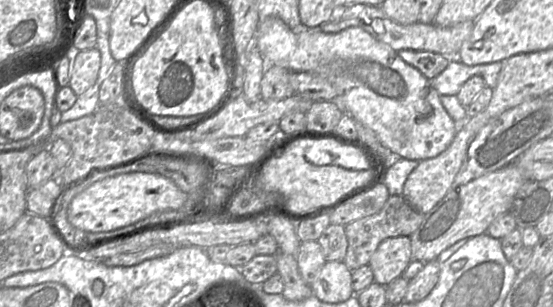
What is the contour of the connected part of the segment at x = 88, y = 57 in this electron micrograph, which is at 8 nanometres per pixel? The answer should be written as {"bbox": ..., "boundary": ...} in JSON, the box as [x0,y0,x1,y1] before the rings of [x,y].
{"bbox":[69,47,101,96],"boundary":[[[96,47],[76,53],[71,68],[69,86],[77,96],[83,94],[96,82],[100,63],[101,56]]]}

